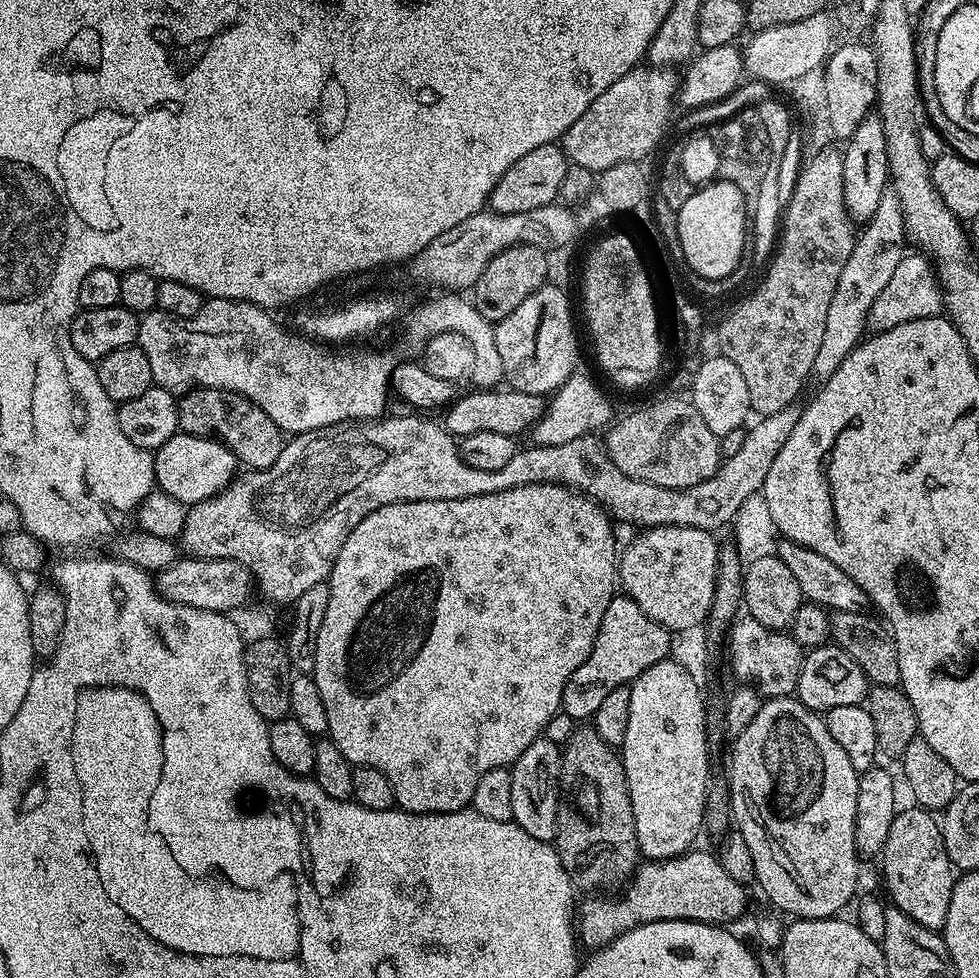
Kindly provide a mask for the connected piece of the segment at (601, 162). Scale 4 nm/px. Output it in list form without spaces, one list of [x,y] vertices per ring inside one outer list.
[[[637,66],[618,78],[561,137],[560,145],[569,163],[599,174],[620,162],[643,161],[661,140],[667,124],[669,127],[679,81],[675,69],[650,66]]]

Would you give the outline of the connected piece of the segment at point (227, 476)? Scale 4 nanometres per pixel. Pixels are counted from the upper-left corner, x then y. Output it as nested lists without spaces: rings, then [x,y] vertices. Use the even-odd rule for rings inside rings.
[[[177,431],[176,435],[171,436],[163,446],[155,449],[152,465],[156,475],[155,487],[159,491],[170,494],[170,498],[174,498],[186,506],[209,500],[211,496],[217,496],[232,483],[238,472],[237,458],[225,444],[221,444],[218,440],[207,440],[205,436],[189,436],[187,432],[182,431]]]

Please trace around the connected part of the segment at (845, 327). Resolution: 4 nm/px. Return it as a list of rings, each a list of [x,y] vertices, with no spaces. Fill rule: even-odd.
[[[886,190],[882,194],[882,202],[878,202],[878,210],[874,210],[871,218],[859,229],[854,250],[850,258],[846,258],[846,266],[842,266],[834,298],[830,298],[830,311],[826,313],[826,327],[822,330],[822,346],[818,346],[818,355],[812,367],[812,376],[818,378],[817,381],[828,380],[857,344],[865,339],[870,310],[878,294],[882,294],[882,290],[889,284],[898,262],[906,255],[904,244],[906,237],[902,202],[898,202],[895,190]]]

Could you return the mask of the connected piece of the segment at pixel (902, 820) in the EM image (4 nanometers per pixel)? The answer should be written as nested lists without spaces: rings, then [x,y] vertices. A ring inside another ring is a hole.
[[[911,807],[905,812],[904,809],[897,811],[894,822],[890,822],[890,834],[886,834],[882,853],[884,882],[888,886],[891,903],[902,910],[902,914],[940,932],[946,922],[946,914],[950,914],[950,898],[957,877],[952,876],[954,867],[944,849],[941,821],[929,809]]]

